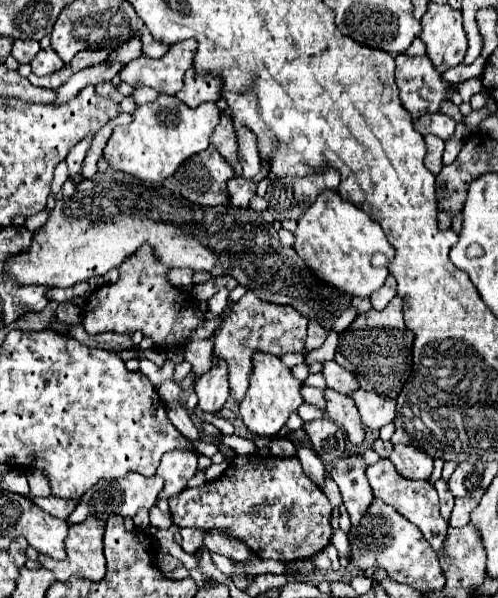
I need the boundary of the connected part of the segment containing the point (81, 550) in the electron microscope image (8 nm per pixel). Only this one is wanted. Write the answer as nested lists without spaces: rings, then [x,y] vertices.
[[[90,517],[82,523],[70,525],[70,531],[64,541],[66,559],[54,561],[42,555],[40,565],[50,569],[58,581],[66,581],[74,573],[80,573],[92,581],[98,581],[102,579],[102,575],[106,575],[102,537],[104,537],[104,521],[100,519]]]

